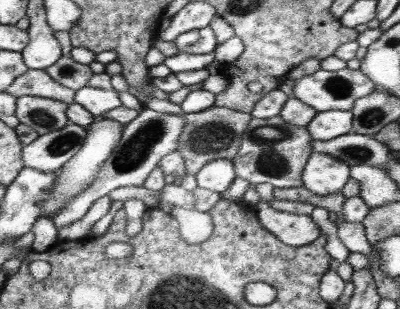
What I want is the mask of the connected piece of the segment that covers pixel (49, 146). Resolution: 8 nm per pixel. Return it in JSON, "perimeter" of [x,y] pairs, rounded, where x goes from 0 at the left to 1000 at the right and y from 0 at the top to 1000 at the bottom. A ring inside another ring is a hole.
{"perimeter":[[[170,395],[160,414],[98,437],[93,453],[58,472],[55,521],[63,540],[128,560],[145,553],[208,472],[215,421]]]}

